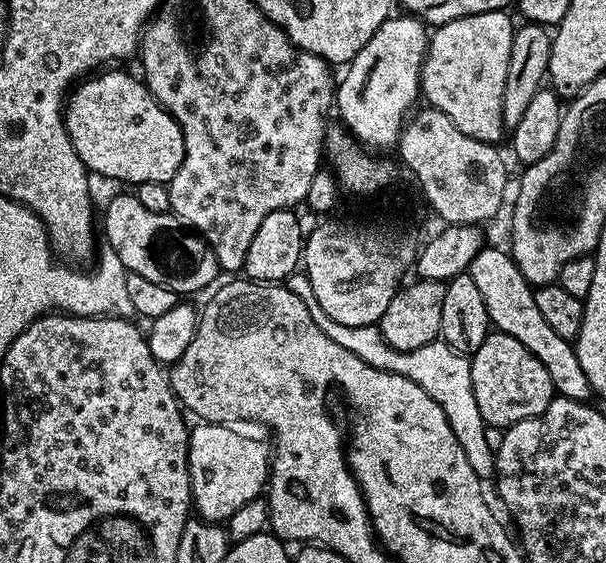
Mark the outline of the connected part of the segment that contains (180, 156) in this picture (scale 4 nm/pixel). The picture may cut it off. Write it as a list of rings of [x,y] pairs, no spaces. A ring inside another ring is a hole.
[[[106,68],[73,87],[64,106],[66,131],[76,148],[76,156],[85,164],[91,175],[102,178],[115,178],[118,182],[165,182],[169,184],[172,176],[184,160],[184,136],[176,120],[166,109],[150,96],[141,77],[125,74],[122,68]]]

